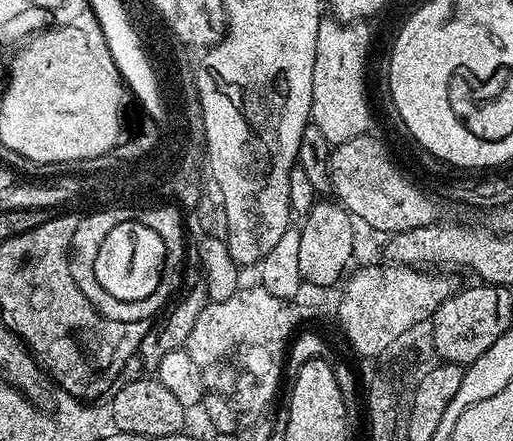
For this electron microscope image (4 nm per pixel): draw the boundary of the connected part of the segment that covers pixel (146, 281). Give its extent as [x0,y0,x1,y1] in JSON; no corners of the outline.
[94,218,163,300]

